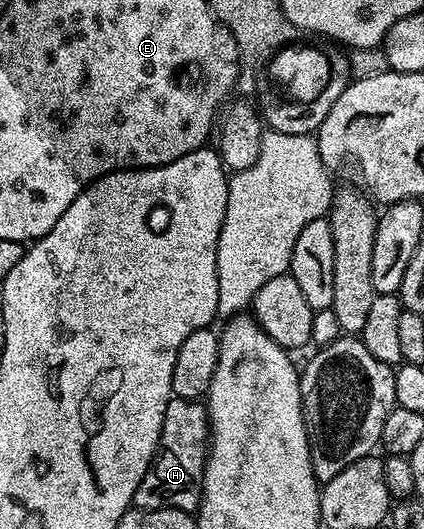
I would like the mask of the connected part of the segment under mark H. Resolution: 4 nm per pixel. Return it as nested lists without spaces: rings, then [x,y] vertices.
[[[172,397],[164,409],[164,425],[158,442],[158,452],[144,473],[144,481],[134,494],[134,507],[144,509],[180,509],[197,512],[202,500],[202,474],[210,445],[210,416],[205,402]]]

